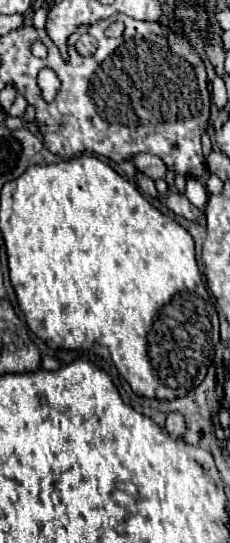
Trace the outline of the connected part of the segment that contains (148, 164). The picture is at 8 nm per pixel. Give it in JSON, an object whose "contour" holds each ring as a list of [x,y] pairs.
{"contour":[[[140,153],[140,155],[136,155],[136,157],[132,157],[132,163],[136,165],[136,169],[138,171],[142,171],[146,177],[150,177],[150,179],[164,179],[166,177],[166,165],[164,165],[164,161],[160,159],[160,157],[156,157],[156,155],[148,155],[148,153]]]}

